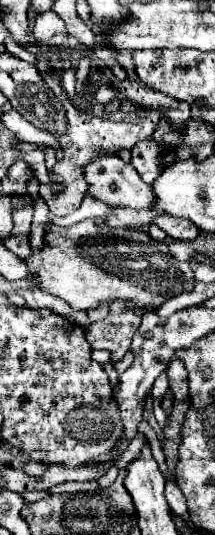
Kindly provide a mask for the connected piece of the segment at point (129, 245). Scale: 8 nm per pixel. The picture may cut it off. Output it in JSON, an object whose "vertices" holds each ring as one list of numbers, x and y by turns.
{"vertices":[[86,219,72,227,54,223,44,225,42,249,22,259,28,265,28,283,54,297,62,297,74,309,92,309,100,301,122,297,132,301,130,307,140,313,146,305,160,307,184,289,192,289,194,275,186,261,178,261,168,253,164,243,156,243,146,231,112,231,100,227,100,219]]}

